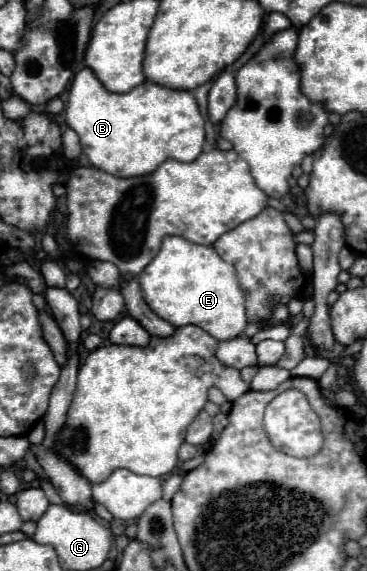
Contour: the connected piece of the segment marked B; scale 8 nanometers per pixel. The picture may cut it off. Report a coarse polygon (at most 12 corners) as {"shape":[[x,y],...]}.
{"shape":[[76,73],[66,124],[114,177],[194,161],[204,119],[188,91],[110,93]]}

